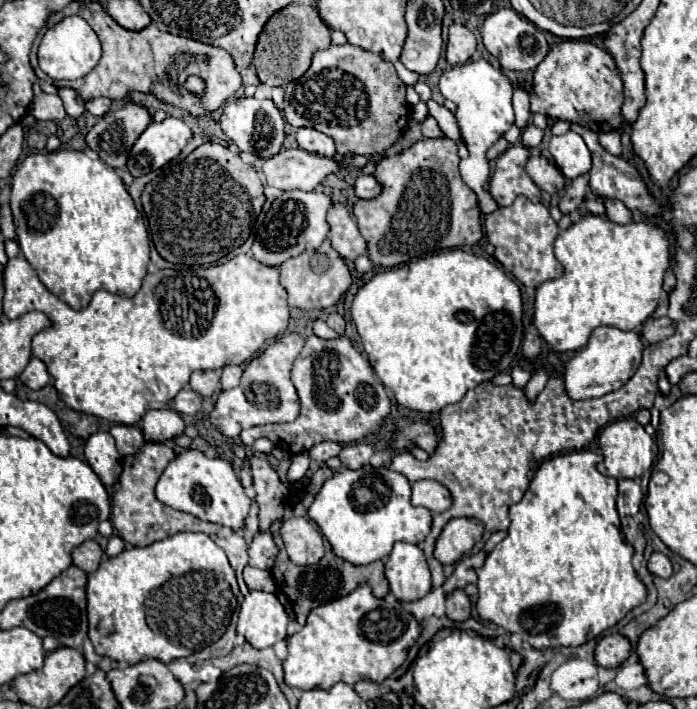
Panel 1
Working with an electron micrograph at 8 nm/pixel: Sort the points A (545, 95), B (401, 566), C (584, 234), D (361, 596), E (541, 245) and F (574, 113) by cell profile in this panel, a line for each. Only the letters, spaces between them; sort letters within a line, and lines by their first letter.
A F
B
C
D
E

